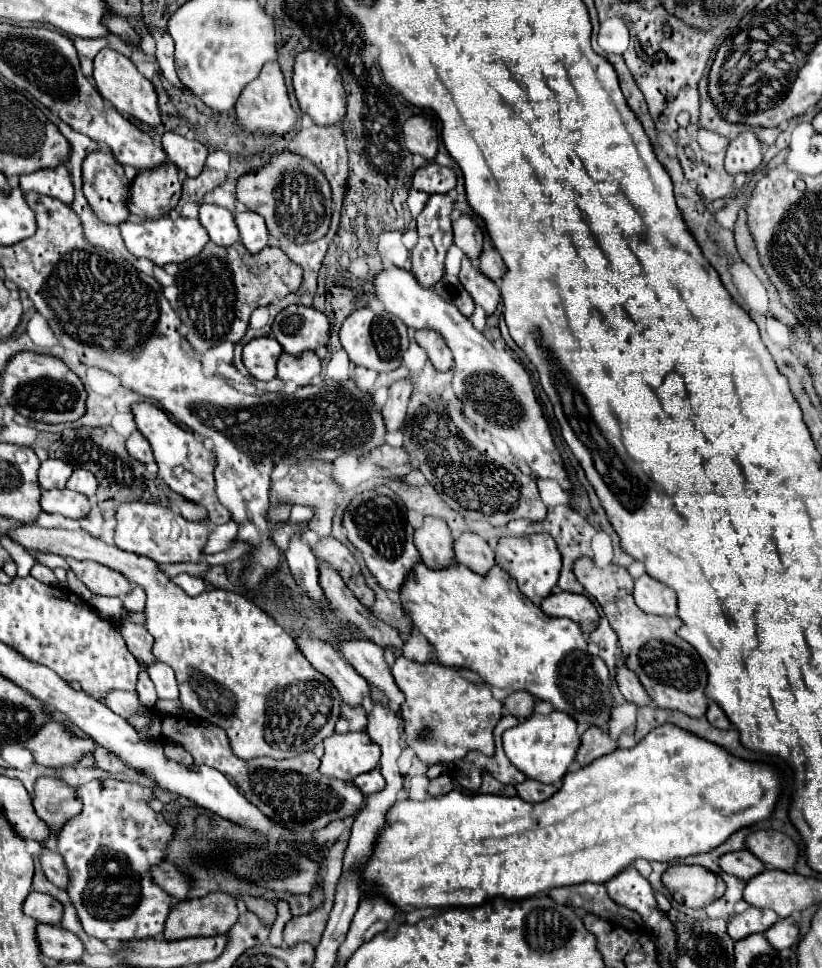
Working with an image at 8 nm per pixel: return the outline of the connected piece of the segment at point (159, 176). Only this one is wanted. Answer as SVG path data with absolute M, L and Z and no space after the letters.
M161 165L153 171L139 171L131 183L131 197L127 201L129 213L141 221L169 215L181 197L181 183L177 173L179 169L171 165Z

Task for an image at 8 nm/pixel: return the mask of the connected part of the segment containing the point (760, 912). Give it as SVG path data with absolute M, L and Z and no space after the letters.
M747 907L743 913L735 915L729 919L727 923L727 933L733 941L739 941L751 933L763 933L767 931L771 925L777 923L777 913L771 909L755 909L755 907Z

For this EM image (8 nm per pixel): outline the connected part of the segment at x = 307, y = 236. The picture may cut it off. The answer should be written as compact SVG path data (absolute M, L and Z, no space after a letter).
M275 153L257 173L247 173L237 181L237 199L251 211L265 217L273 237L291 243L321 239L331 225L331 187L323 173L305 157L295 153Z

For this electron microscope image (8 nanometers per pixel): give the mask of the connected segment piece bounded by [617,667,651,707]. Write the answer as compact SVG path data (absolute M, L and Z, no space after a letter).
M621 667L617 671L617 683L619 683L619 689L623 693L623 697L635 705L649 705L651 703L651 697L647 697L647 693L643 691L643 687L639 685L639 679L627 671L625 667Z

